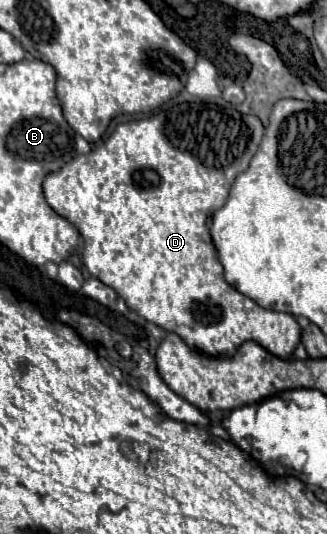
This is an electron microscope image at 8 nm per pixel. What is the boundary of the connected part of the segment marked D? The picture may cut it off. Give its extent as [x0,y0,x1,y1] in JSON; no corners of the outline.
[43,102,301,358]

